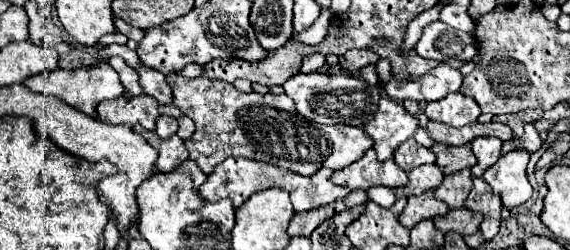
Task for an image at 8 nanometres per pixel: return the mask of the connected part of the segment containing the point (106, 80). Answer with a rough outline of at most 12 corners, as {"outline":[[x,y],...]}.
{"outline":[[103,61],[23,81],[31,91],[97,117],[125,89]]}

